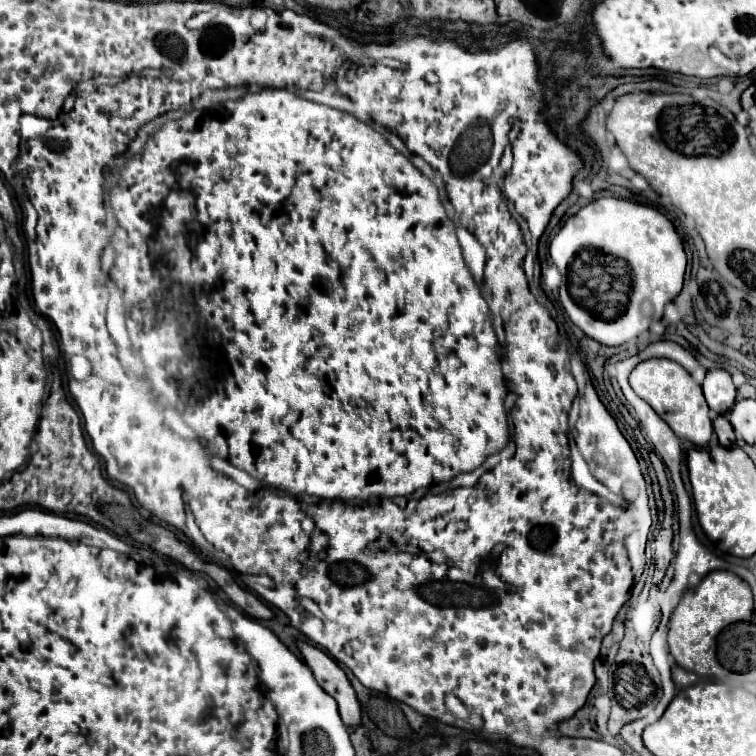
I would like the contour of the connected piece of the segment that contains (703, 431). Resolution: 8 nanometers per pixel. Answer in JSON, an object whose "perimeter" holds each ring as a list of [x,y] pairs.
{"perimeter":[[[648,359],[634,367],[630,373],[630,385],[634,393],[644,399],[674,431],[680,439],[692,441],[698,447],[704,447],[712,437],[712,419],[706,399],[702,395],[702,387],[690,377],[690,373],[670,361],[670,359]]]}

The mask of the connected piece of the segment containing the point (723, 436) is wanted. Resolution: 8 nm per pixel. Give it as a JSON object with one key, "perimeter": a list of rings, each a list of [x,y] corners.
{"perimeter":[[[718,415],[714,419],[714,431],[716,431],[718,439],[720,439],[720,445],[724,445],[724,447],[732,447],[734,445],[734,441],[736,441],[734,429],[732,429],[730,421],[724,415]]]}

